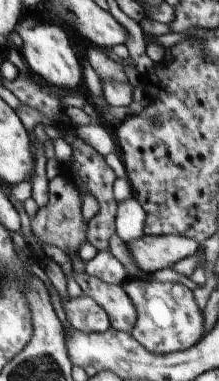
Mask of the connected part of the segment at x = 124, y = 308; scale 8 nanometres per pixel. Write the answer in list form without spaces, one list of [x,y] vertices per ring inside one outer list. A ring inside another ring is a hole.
[[[73,270],[72,275],[84,294],[93,298],[106,311],[113,329],[129,334],[133,332],[137,310],[121,285],[108,284],[85,272],[77,273]]]

